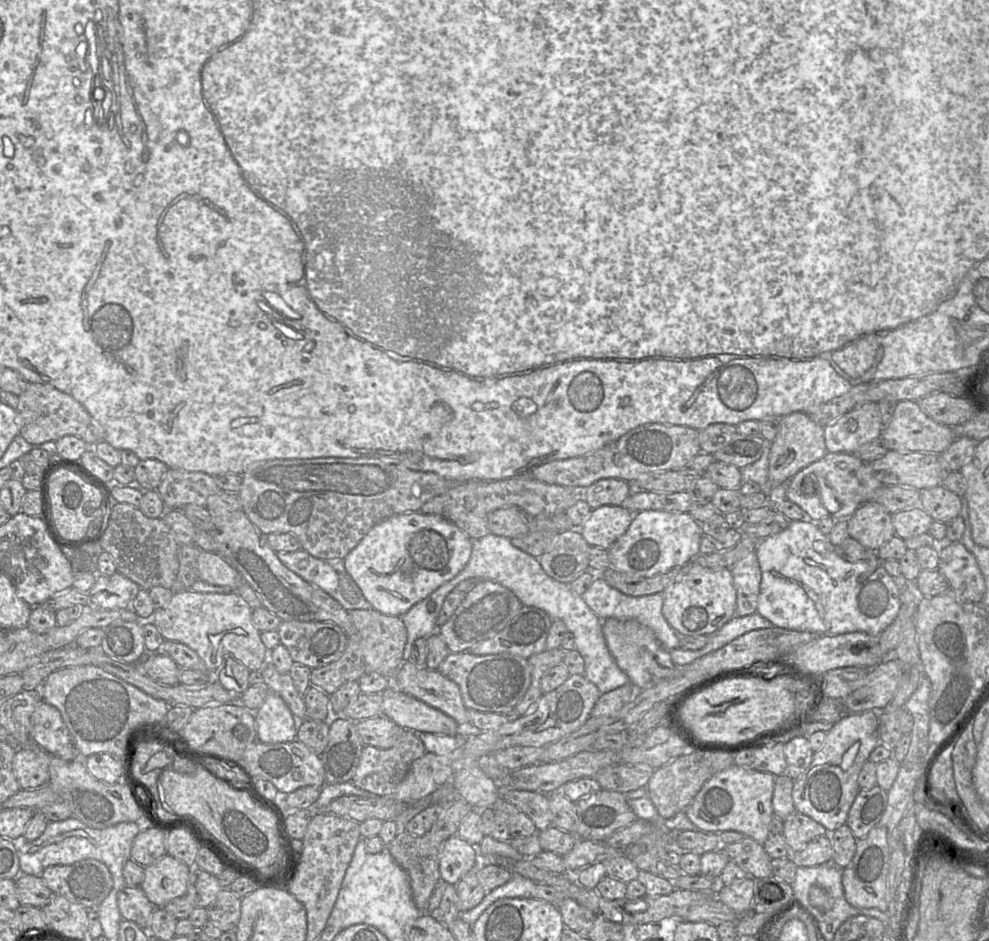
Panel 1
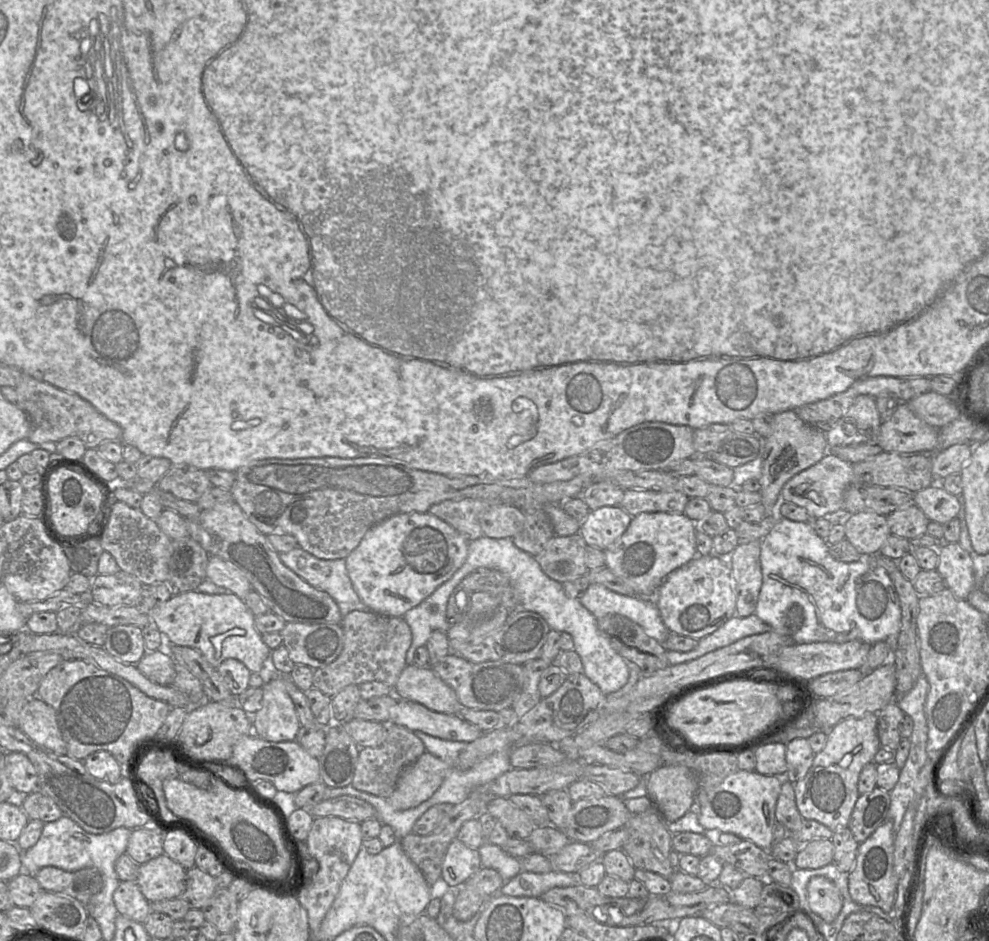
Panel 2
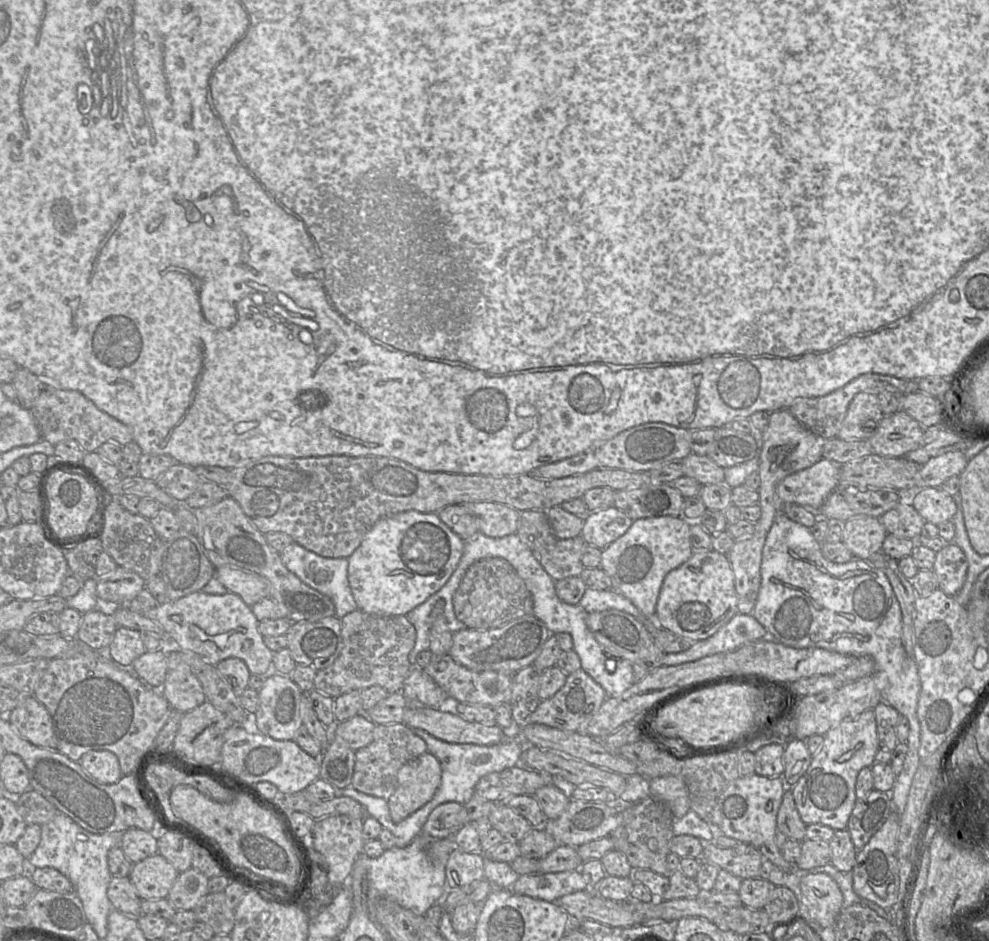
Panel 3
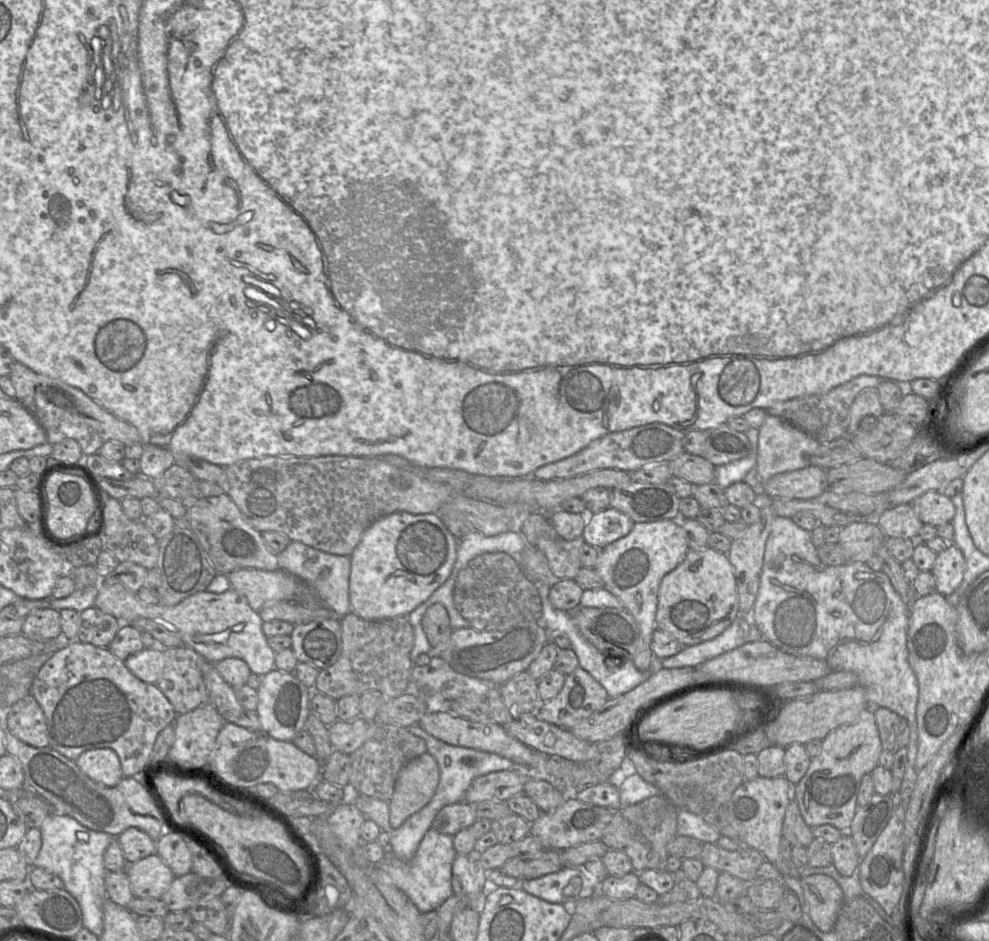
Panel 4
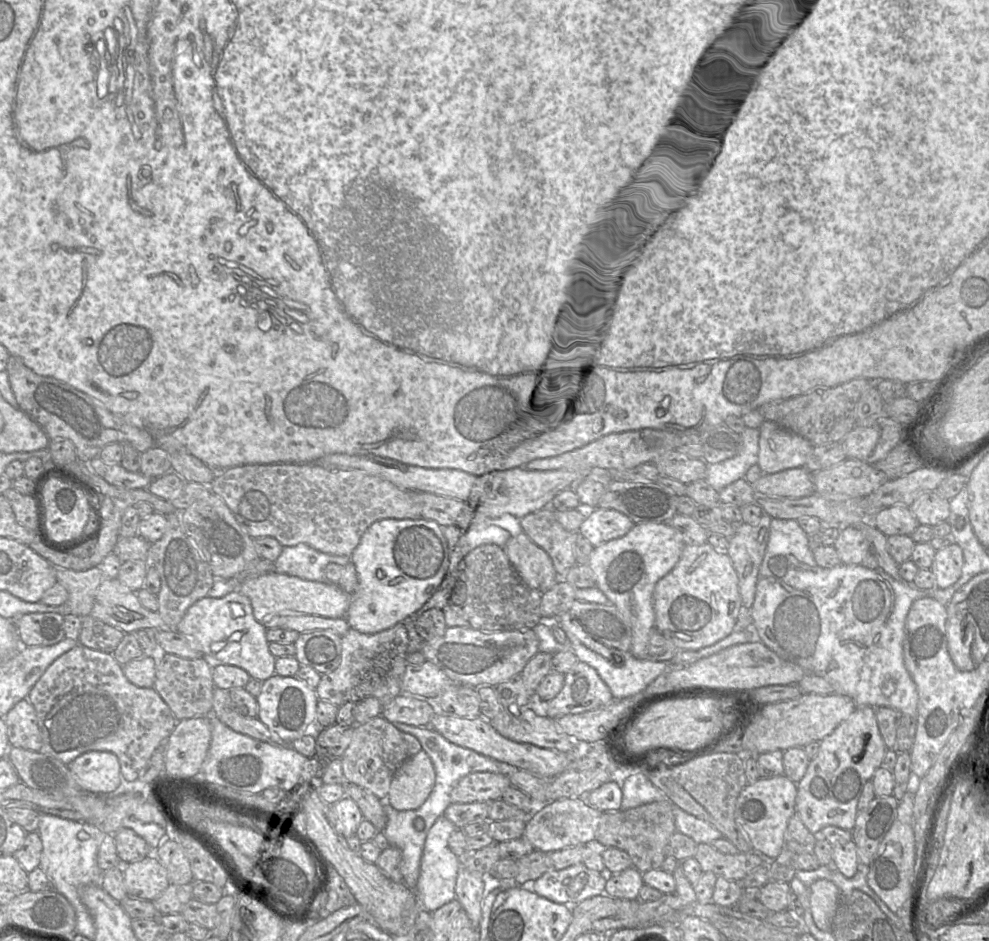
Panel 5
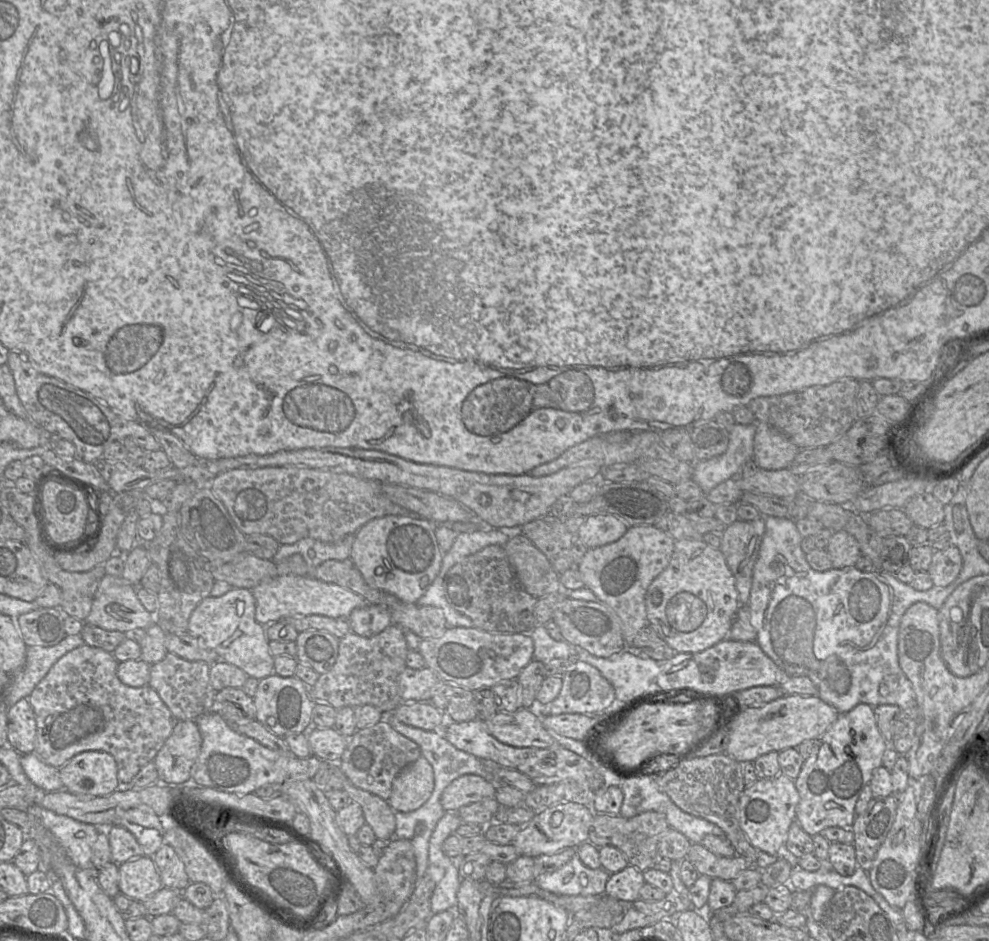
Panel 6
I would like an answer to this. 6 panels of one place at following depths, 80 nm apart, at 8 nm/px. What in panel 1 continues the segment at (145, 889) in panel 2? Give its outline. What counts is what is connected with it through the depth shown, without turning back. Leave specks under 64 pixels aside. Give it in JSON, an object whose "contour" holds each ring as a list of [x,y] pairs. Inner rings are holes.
{"contour":[[[170,854],[145,866],[142,890],[156,908],[186,895],[191,867]]]}

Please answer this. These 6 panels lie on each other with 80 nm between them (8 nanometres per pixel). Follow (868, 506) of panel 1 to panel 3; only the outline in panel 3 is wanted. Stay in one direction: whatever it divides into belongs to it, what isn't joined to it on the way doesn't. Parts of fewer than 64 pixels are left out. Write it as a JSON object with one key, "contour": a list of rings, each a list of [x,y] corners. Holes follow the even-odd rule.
{"contour":[[[859,515],[843,523],[842,542],[855,558],[868,560],[874,553],[882,551],[887,534],[880,518]]]}

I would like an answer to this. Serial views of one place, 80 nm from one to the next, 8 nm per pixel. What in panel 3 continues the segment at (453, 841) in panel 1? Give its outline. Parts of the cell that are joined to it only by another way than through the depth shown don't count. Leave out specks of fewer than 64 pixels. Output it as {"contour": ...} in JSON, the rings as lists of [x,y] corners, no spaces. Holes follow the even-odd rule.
{"contour":[[[455,847],[446,864],[446,881],[450,888],[457,889],[484,877],[484,854],[467,853]]]}

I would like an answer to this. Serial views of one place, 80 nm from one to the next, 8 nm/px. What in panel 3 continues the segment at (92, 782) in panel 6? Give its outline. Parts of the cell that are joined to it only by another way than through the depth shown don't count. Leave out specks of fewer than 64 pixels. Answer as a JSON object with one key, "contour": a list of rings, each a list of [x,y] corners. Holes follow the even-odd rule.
{"contour":[[[91,750],[79,760],[84,770],[103,784],[112,784],[123,776],[117,755],[109,750]]]}

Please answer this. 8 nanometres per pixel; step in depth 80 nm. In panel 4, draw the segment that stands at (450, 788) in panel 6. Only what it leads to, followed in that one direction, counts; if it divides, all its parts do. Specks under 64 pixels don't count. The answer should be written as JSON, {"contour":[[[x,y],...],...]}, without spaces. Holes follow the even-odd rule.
{"contour":[[[514,770],[491,772],[475,778],[465,794],[465,802],[507,801],[524,793],[527,777]]]}

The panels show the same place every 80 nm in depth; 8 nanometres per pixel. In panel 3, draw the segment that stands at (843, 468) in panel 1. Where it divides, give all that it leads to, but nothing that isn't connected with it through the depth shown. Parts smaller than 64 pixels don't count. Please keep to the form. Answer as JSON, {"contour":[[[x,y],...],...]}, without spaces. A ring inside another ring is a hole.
{"contour":[[[821,458],[812,466],[788,475],[776,487],[779,502],[797,504],[817,512],[839,484],[841,465]]]}

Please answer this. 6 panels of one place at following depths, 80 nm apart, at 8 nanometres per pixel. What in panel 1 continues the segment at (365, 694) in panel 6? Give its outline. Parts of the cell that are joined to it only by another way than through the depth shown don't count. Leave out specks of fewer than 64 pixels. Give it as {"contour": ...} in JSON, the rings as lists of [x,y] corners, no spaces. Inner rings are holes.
{"contour":[[[373,608],[348,611],[355,632],[348,637],[342,656],[329,664],[312,669],[310,686],[315,686],[328,695],[336,692],[349,681],[358,681],[365,674],[376,672],[391,681],[403,664],[403,652],[407,642],[407,629],[400,616],[383,614]]]}

